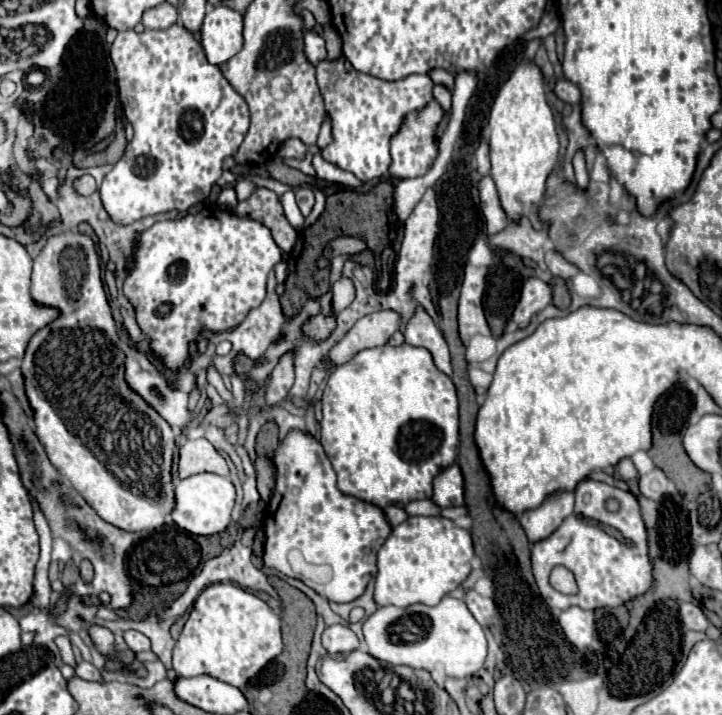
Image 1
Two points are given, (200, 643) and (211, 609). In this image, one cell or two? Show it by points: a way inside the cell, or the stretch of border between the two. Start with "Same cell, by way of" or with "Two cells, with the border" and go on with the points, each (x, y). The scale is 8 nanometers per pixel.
Same cell, by way of (214, 631)

